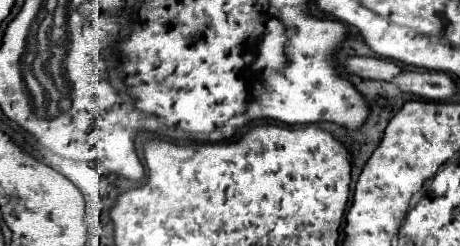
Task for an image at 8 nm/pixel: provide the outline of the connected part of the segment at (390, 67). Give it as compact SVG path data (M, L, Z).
M350 56L350 58L346 58L346 72L348 74L356 74L360 78L390 80L390 78L394 78L400 72L400 68L394 62L390 62L390 60Z

